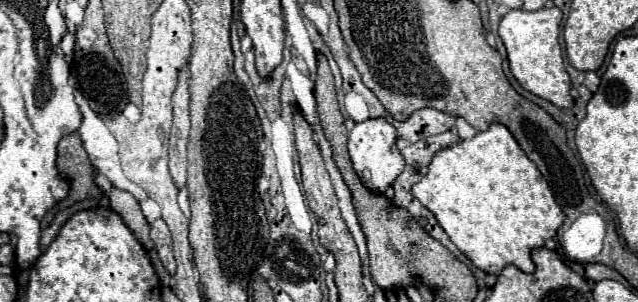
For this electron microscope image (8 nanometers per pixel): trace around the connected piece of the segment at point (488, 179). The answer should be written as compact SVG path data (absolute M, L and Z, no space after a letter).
M493 123L487 131L477 133L473 139L459 141L455 147L439 151L429 165L429 173L413 185L411 191L437 217L439 225L457 249L463 251L475 267L491 275L499 275L507 265L517 265L523 273L535 273L531 251L543 247L547 239L553 239L565 221L547 181L539 175L535 163L527 159L515 137L501 123Z

